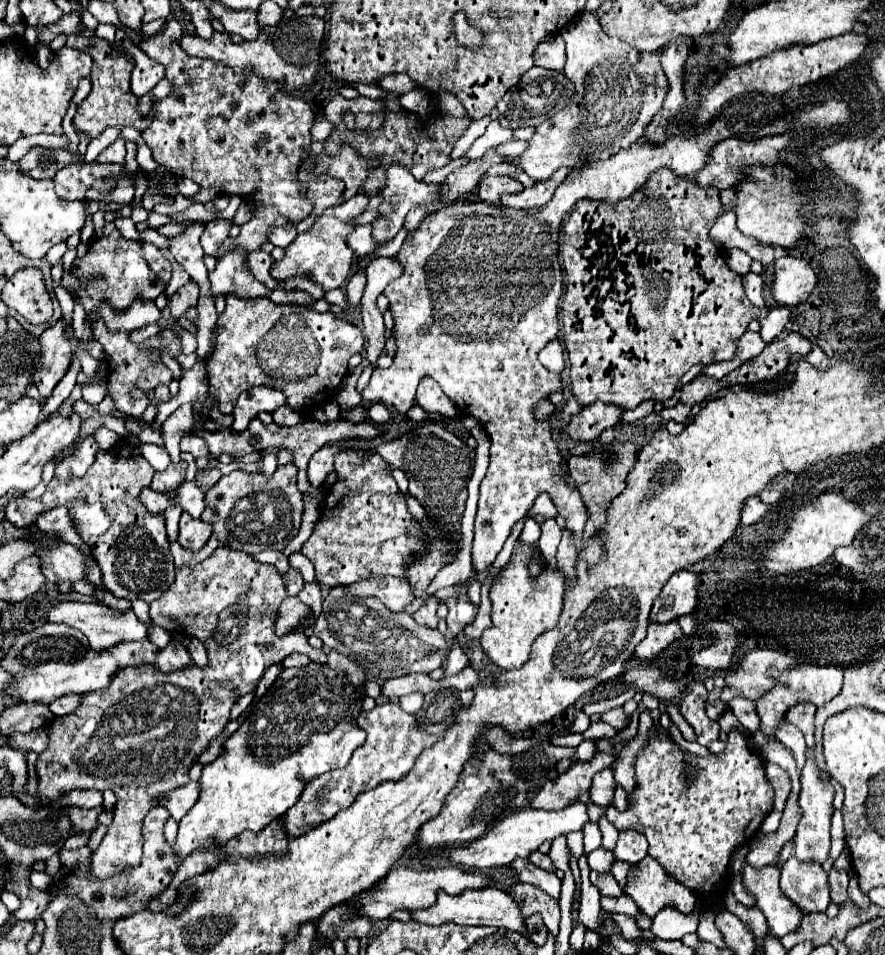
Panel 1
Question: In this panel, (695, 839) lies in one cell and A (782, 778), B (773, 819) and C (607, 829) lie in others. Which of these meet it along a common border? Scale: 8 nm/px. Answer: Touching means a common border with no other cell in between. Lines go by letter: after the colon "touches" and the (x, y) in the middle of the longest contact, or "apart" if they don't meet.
A: touches (770, 784)
B: touches (764, 819)
C: touches (611, 822)

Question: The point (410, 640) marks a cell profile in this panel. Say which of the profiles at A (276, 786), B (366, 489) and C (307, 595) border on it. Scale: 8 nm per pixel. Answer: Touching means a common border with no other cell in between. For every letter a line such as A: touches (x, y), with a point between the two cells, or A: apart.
A: touches (352, 660)
B: touches (338, 585)
C: touches (320, 613)

